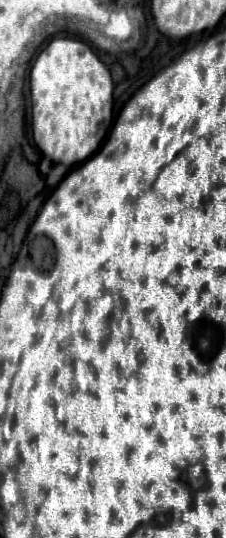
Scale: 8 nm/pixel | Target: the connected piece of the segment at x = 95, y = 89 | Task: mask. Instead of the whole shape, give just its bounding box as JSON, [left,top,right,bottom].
[30,38,113,166]

